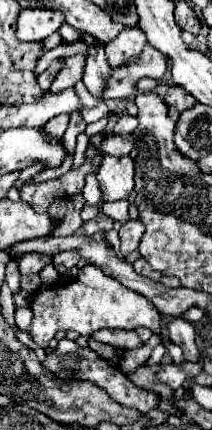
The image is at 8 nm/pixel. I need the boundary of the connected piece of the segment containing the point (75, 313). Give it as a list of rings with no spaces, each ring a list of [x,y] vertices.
[[[95,264],[83,266],[75,280],[67,284],[55,284],[45,290],[35,290],[31,298],[31,310],[33,320],[27,332],[31,334],[33,342],[39,344],[43,350],[49,348],[49,342],[55,338],[57,330],[75,330],[91,336],[95,330],[101,328],[135,330],[139,326],[145,326],[155,334],[161,332],[161,314],[157,312],[157,308],[145,296],[129,290],[115,278],[107,276],[103,268]]]

